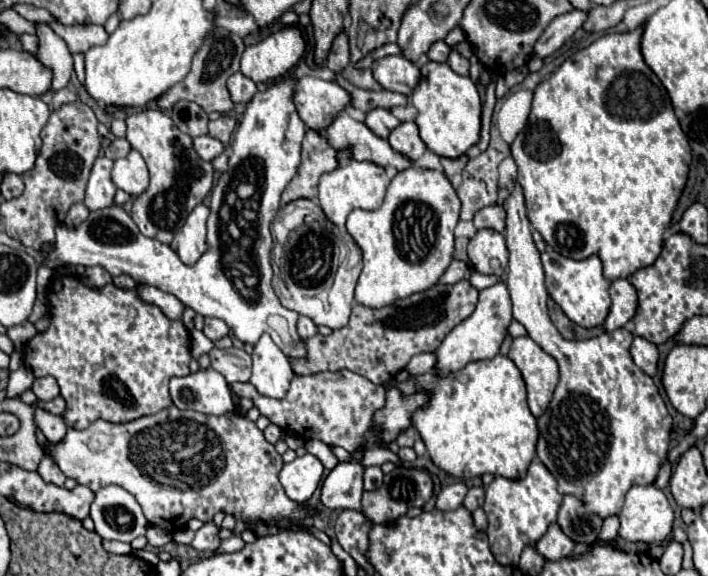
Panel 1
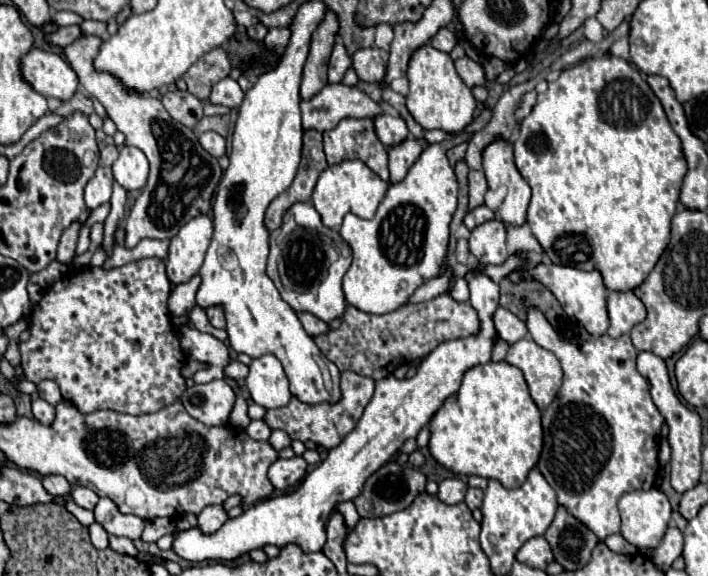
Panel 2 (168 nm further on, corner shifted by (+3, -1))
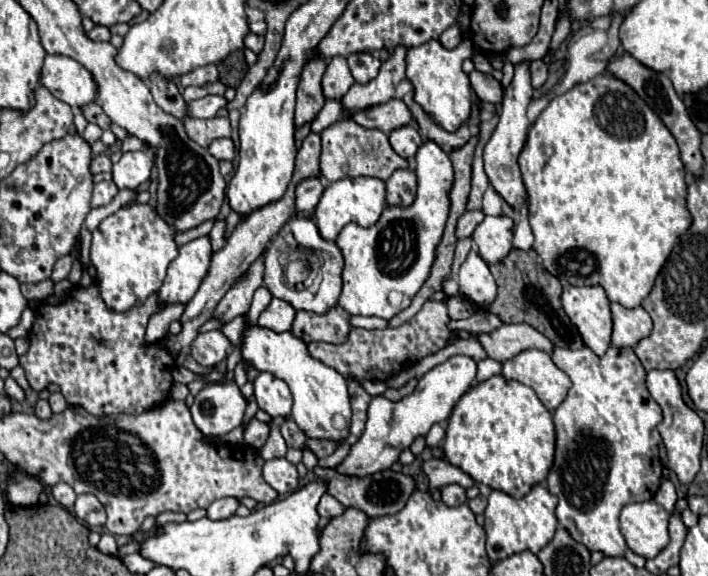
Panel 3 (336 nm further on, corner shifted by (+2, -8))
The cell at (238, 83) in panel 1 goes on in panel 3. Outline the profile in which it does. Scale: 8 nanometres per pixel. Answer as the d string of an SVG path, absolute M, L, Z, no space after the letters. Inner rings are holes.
M205 96L201 100L193 100L187 102L189 112L185 112L185 116L189 118L213 118L221 108L225 108L227 100L223 96Z

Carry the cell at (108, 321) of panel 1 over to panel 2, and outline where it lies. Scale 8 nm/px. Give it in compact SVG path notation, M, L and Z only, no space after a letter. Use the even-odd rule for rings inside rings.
M140 259L134 263L128 263L124 267L118 269L98 269L98 267L86 267L82 271L76 271L60 281L56 281L44 295L42 299L36 303L34 311L32 311L32 323L30 323L30 339L20 343L20 353L22 353L22 369L24 369L24 377L52 377L62 391L62 397L72 401L72 405L76 405L76 409L80 413L92 413L92 411L102 411L102 409L110 409L116 413L128 413L128 415L144 415L144 413L156 413L162 407L168 407L172 403L178 401L180 393L186 389L186 381L182 377L182 369L186 363L186 355L180 349L180 341L178 335L174 331L174 325L170 321L168 315L168 297L170 297L172 285L166 277L166 265L162 259Z

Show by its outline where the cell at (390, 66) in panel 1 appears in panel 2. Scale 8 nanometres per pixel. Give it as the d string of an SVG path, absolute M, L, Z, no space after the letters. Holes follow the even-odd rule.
M360 49L352 57L352 67L360 81L382 83L388 67L388 51L382 49Z

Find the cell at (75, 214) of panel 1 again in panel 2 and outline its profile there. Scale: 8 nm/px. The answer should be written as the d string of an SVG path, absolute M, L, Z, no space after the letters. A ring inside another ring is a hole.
M74 221L68 229L64 229L60 245L58 245L58 255L56 259L62 263L70 263L70 259L76 253L76 241L78 241L78 233L80 233L80 221Z

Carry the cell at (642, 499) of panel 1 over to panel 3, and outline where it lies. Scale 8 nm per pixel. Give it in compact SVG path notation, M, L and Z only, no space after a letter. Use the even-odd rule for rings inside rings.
M653 500L627 504L621 510L621 534L627 546L645 558L657 556L669 544L667 522L667 510Z

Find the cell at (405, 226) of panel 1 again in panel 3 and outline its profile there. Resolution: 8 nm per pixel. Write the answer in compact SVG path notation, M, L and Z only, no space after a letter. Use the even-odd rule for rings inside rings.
M425 140L415 156L415 174L419 188L409 208L387 206L375 226L361 228L359 224L347 224L335 240L345 260L341 272L343 288L337 304L351 316L393 318L411 304L411 298L431 272L435 248L449 214L449 188L453 182L449 154L437 142Z

